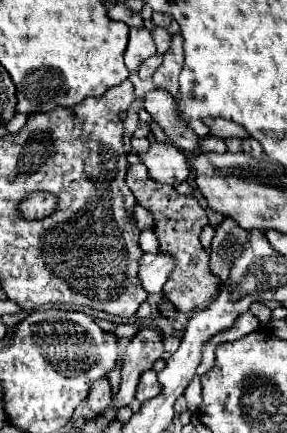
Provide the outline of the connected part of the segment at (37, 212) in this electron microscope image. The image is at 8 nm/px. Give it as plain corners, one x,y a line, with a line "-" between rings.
35,191
29,193
21,203
19,203
19,215
27,221
41,221
49,217
57,209
57,197
51,193

